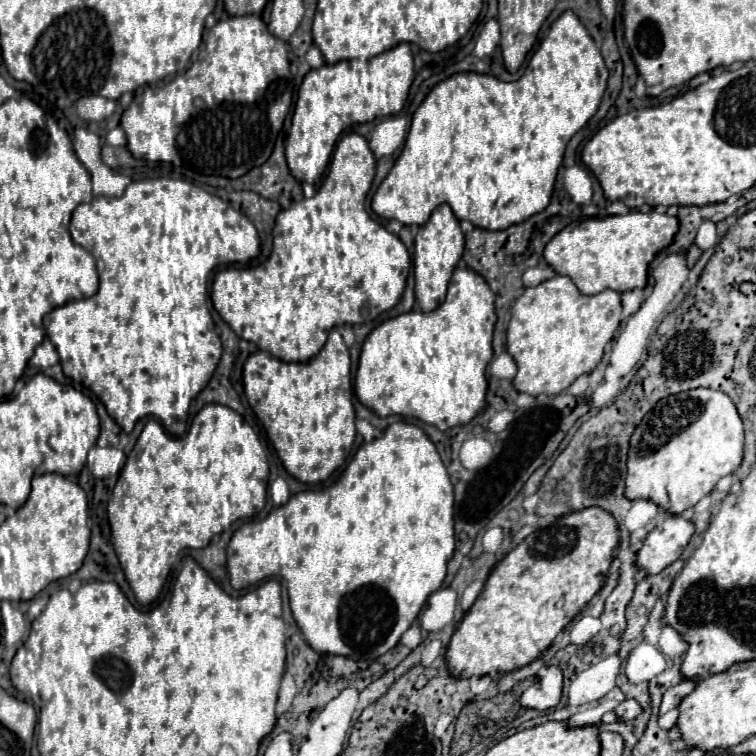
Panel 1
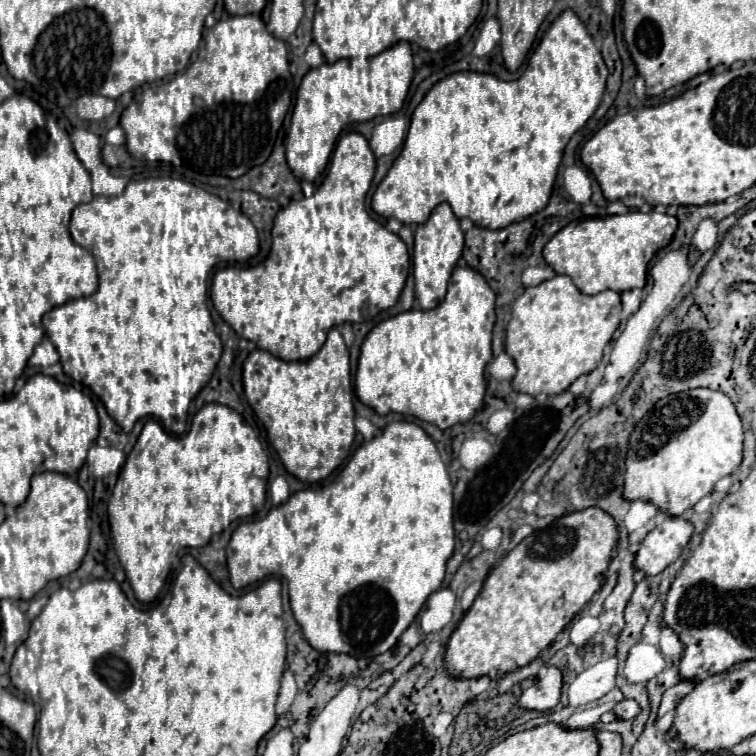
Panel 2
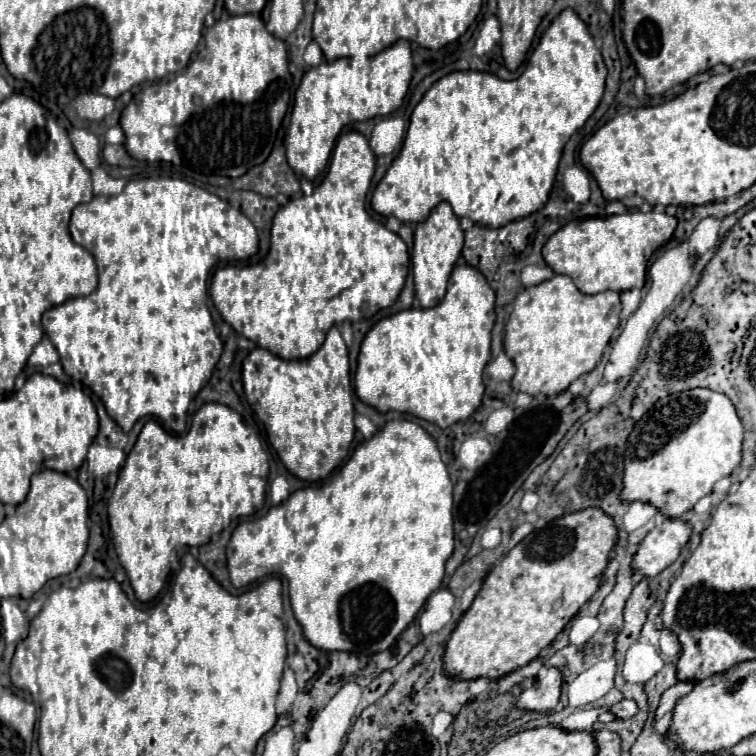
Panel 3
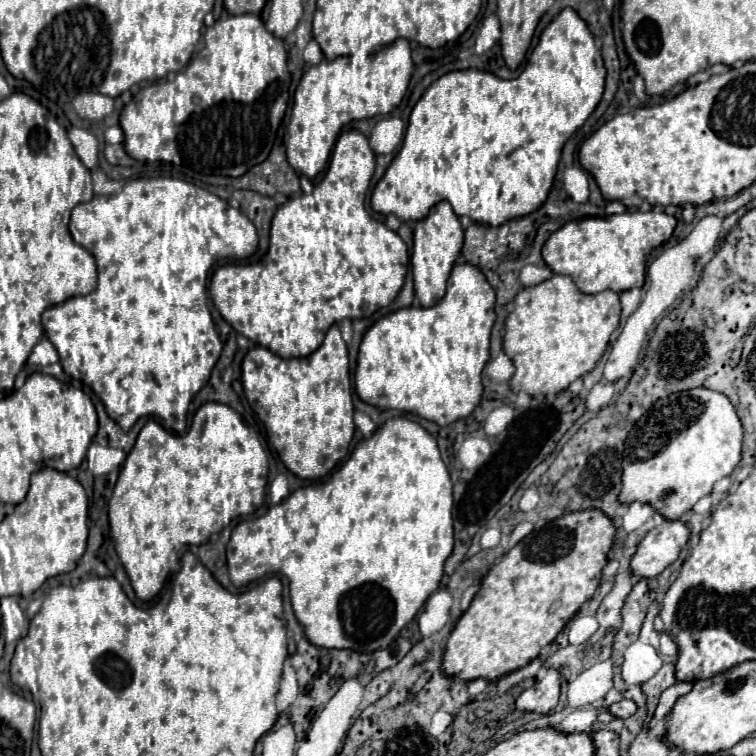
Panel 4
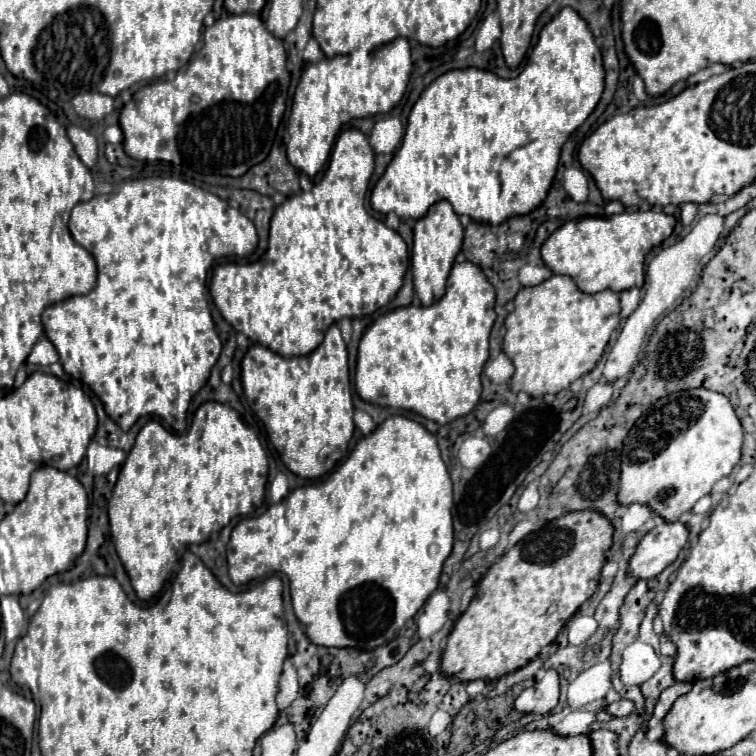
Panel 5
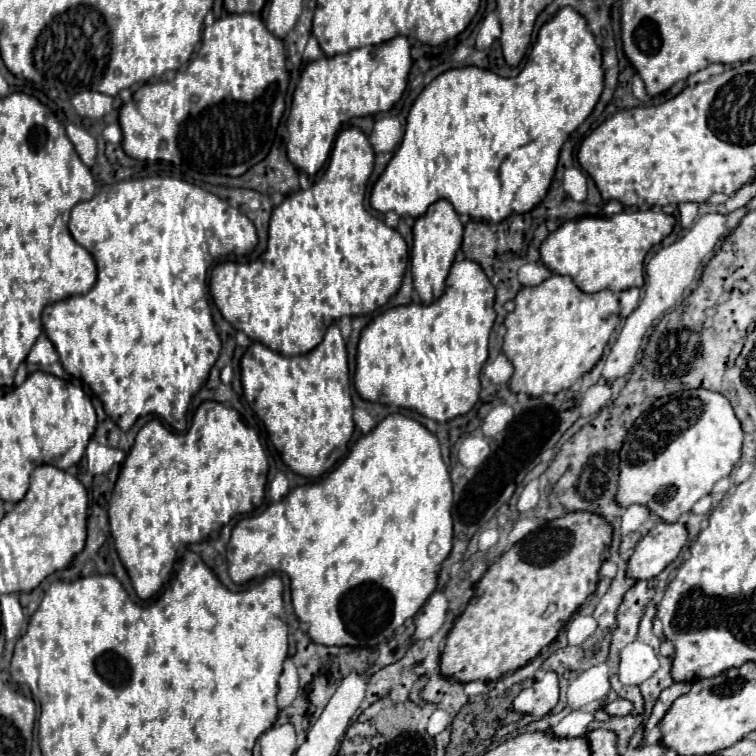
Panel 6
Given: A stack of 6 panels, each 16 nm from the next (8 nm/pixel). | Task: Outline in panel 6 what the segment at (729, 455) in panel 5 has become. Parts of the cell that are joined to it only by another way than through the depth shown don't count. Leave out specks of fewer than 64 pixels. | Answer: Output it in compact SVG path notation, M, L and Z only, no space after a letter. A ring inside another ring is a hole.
M704 388L684 390L664 398L658 398L628 430L622 450L620 450L620 476L618 476L618 492L616 502L620 506L640 504L650 510L650 514L658 516L666 524L678 522L682 514L690 512L692 506L706 494L710 494L712 486L730 474L732 466L740 460L742 446L742 426L728 402L718 392L710 392Z

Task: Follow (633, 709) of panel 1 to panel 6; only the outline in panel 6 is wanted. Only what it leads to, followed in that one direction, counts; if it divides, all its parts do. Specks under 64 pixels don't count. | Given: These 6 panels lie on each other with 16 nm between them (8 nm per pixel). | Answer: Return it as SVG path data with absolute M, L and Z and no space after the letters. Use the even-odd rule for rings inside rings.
M618 698L614 702L608 702L604 706L604 710L610 714L610 716L626 716L630 710L632 710L632 702L624 700L624 698Z

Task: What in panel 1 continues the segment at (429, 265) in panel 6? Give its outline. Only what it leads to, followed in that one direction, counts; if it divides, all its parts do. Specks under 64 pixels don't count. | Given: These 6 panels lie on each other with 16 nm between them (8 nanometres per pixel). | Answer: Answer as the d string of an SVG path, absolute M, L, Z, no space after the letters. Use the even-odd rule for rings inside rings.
M440 204L430 220L418 228L416 240L414 240L414 280L416 280L416 300L418 306L424 312L430 312L444 300L448 280L458 266L458 260L464 252L464 234L460 230L460 220L454 216L452 208L448 204Z

